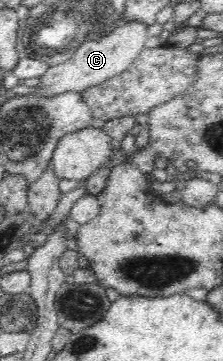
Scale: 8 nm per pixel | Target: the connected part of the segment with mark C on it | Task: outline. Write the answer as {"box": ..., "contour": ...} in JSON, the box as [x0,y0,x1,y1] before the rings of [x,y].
{"box":[36,20,149,97],"contour":[[[130,20],[123,22],[100,40],[84,40],[70,60],[60,65],[49,66],[44,76],[40,77],[39,89],[36,93],[41,97],[56,97],[56,95],[72,91],[83,94],[86,89],[118,76],[129,69],[145,48],[144,44],[149,39],[147,29],[146,23],[140,20]]]}

